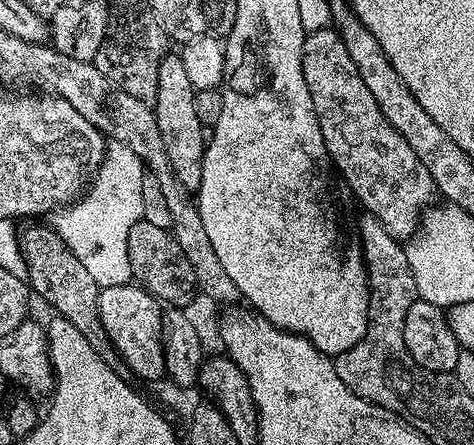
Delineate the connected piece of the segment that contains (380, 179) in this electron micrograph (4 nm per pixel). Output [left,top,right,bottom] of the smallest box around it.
[303,29,434,240]

